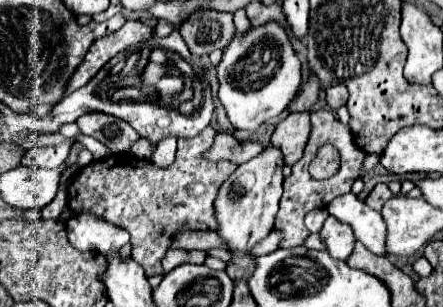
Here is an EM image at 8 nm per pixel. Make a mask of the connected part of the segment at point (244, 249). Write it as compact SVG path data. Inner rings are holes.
M265 147L257 157L239 165L235 173L219 187L219 193L213 203L213 213L217 219L217 235L225 241L231 261L225 271L233 281L249 281L257 267L257 259L253 257L253 247L263 241L273 229L275 215L279 209L279 199L283 193L283 155L277 147Z

